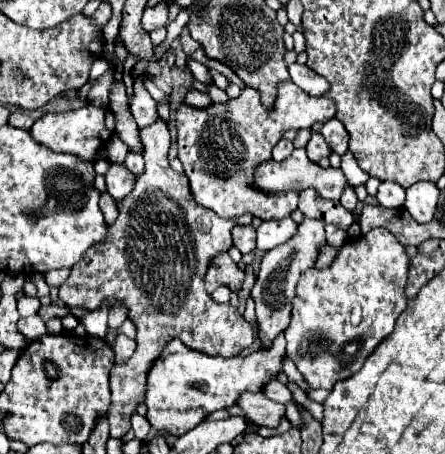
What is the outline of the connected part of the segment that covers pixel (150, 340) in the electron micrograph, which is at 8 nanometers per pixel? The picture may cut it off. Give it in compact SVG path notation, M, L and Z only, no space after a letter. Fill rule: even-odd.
M160 116L150 128L140 130L140 138L146 154L144 174L136 180L134 190L118 202L120 216L108 228L106 240L94 244L58 288L60 300L70 308L94 310L104 298L110 300L110 306L120 300L138 326L138 348L134 356L110 370L112 406L108 422L112 438L120 438L130 430L130 416L144 400L146 372L160 356L164 342L180 338L192 350L222 358L236 356L254 342L252 328L238 310L230 304L216 304L204 290L208 264L218 252L226 252L232 246L230 230L236 222L224 220L216 212L196 204L188 178L168 166L166 156L172 140Z

